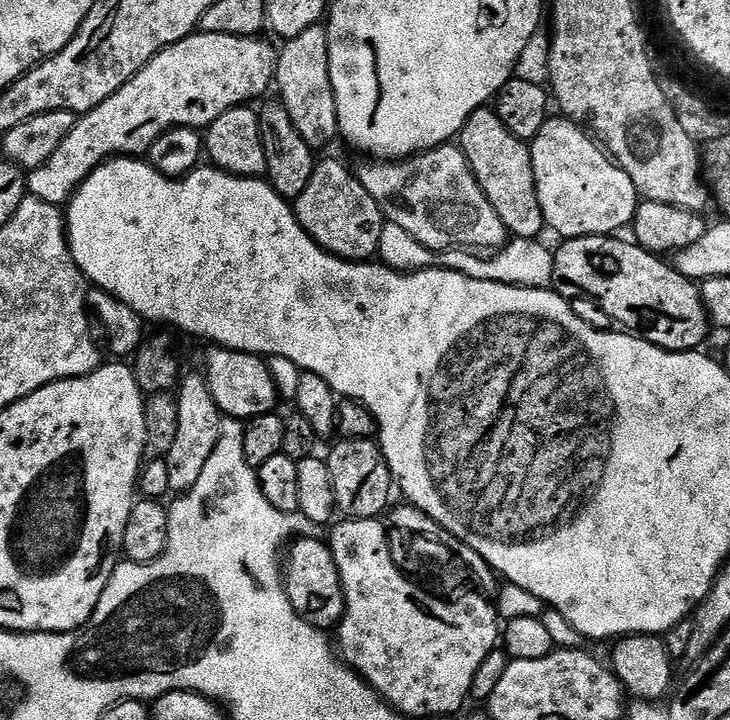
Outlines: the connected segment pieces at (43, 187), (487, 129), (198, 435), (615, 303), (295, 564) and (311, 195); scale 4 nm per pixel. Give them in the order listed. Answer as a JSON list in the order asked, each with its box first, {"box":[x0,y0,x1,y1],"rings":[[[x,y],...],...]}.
[{"box":[27,30,277,206],"rings":[[[199,30],[192,35],[166,46],[146,65],[122,90],[110,94],[106,102],[94,106],[94,110],[83,113],[77,119],[74,130],[62,138],[58,150],[42,166],[27,173],[27,195],[42,202],[57,206],[67,205],[81,182],[104,161],[113,158],[140,158],[152,149],[152,144],[171,128],[195,128],[207,130],[226,110],[247,105],[261,99],[264,91],[273,87],[276,78],[277,45],[260,36],[231,36],[230,34],[210,34]]]},{"box":[458,106,546,240],"rings":[[[488,106],[470,114],[464,129],[460,131],[458,147],[464,151],[482,194],[486,194],[490,206],[494,206],[494,214],[502,218],[509,233],[522,240],[537,239],[546,225],[542,206],[538,206],[531,147],[525,141],[514,138],[514,134],[502,126],[502,118],[498,118],[498,114]]]},{"box":[166,371,222,494],"rings":[[[199,371],[192,372],[179,381],[175,393],[177,402],[177,434],[174,444],[166,457],[166,471],[170,477],[169,493],[183,494],[189,492],[198,482],[206,462],[210,462],[210,454],[214,454],[214,446],[218,446],[222,413],[214,402],[214,394],[210,394],[208,381]]]},{"box":[551,235,710,352],"rings":[[[610,235],[564,240],[552,257],[551,287],[569,302],[576,302],[585,292],[616,323],[613,325],[649,340],[667,352],[699,349],[710,333],[710,325],[697,281],[687,280],[657,253],[620,239],[624,238]]]},{"box":[284,538,344,629],"rings":[[[320,538],[293,539],[291,548],[292,553],[286,556],[284,576],[284,588],[288,591],[290,606],[294,606],[297,614],[315,628],[335,629],[344,616],[344,591],[331,548]]]},{"box":[294,159,386,262],"rings":[[[317,159],[310,183],[294,201],[294,211],[306,234],[330,254],[357,262],[371,261],[377,255],[386,223],[384,215],[378,202],[366,194],[366,186],[362,186],[355,171],[342,161]]]}]

